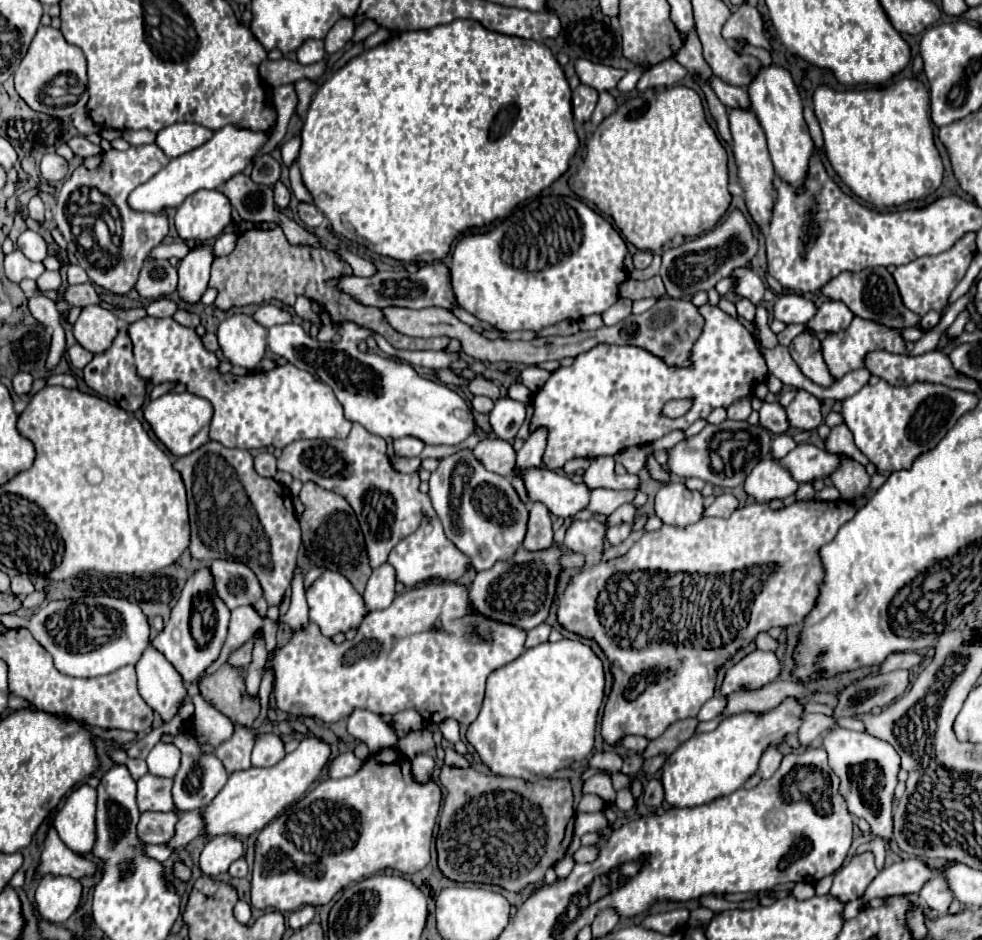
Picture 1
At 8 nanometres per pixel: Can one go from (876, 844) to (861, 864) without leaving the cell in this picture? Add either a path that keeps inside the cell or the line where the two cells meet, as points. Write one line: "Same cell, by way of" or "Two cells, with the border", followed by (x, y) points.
Two cells, with the border (855, 855), (860, 855), (864, 851), (872, 851), (875, 855), (875, 865), (879, 871)

